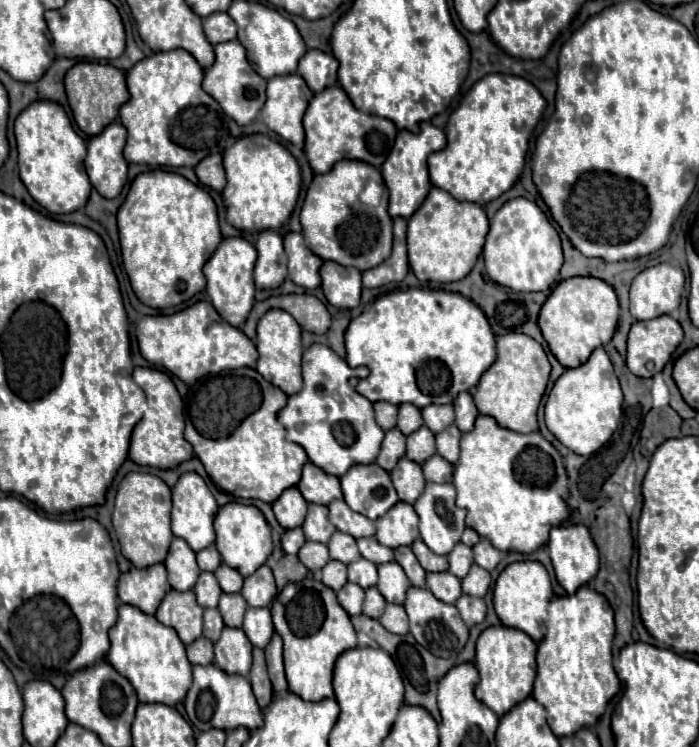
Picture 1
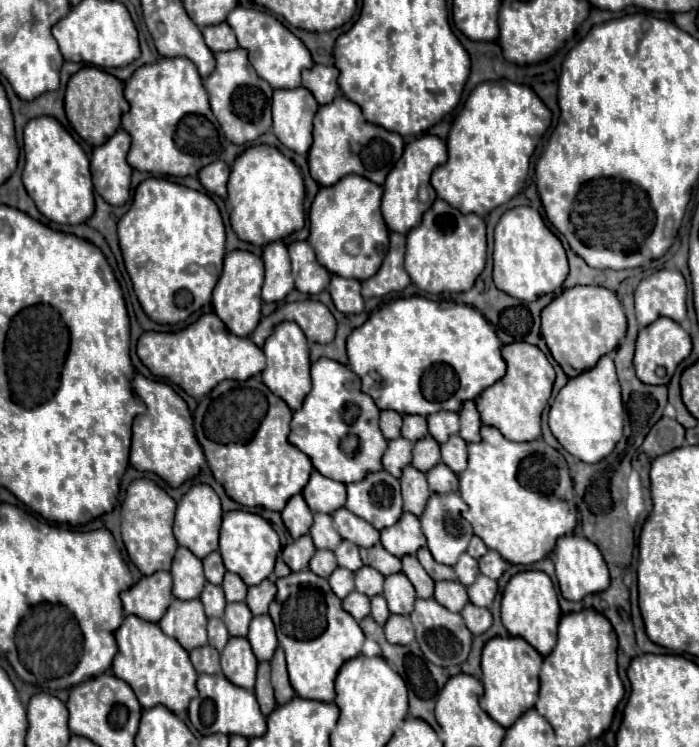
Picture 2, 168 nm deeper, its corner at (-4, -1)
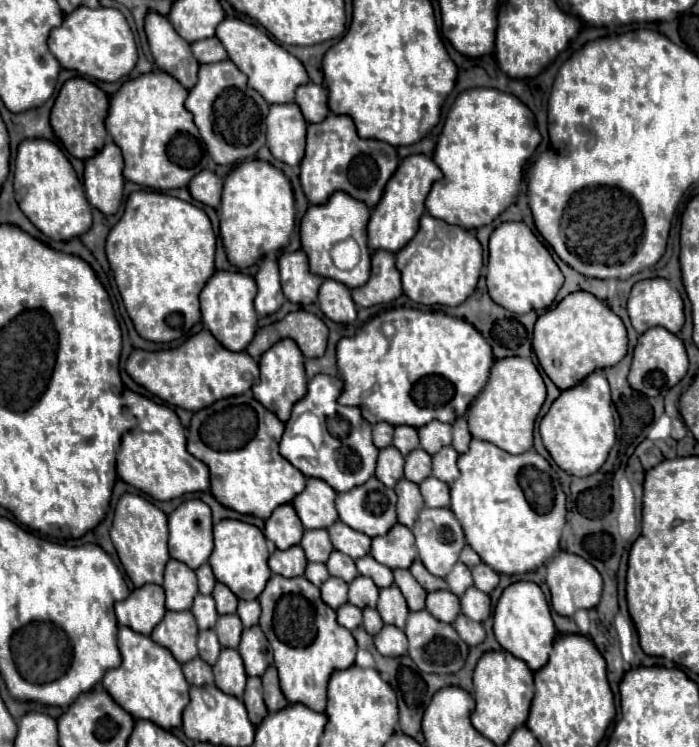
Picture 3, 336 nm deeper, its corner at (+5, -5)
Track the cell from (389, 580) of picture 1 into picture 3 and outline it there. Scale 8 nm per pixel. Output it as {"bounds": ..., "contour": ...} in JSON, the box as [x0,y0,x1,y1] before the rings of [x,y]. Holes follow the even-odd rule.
{"bounds":[377,586,409,628],"contour":[[[389,586],[389,588],[379,590],[377,610],[379,610],[385,624],[393,624],[397,628],[405,626],[409,610],[407,610],[407,602],[403,602],[403,594],[399,594],[397,586]]]}

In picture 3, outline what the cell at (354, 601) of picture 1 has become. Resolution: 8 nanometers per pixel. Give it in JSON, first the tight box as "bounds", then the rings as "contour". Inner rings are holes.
{"bounds":[337,602,363,630],"contour":[[[349,602],[343,604],[339,610],[337,610],[337,620],[341,626],[345,626],[347,630],[353,630],[357,626],[361,626],[363,622],[363,610],[359,610],[357,606],[351,606]]]}

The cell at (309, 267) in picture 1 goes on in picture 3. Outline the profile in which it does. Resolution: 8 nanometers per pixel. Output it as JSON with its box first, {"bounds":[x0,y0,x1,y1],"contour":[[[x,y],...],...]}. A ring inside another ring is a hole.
{"bounds":[279,250,323,306],"contour":[[[303,250],[281,254],[279,272],[281,272],[283,294],[287,300],[301,306],[317,300],[317,292],[323,278],[309,272],[307,254],[303,254]]]}

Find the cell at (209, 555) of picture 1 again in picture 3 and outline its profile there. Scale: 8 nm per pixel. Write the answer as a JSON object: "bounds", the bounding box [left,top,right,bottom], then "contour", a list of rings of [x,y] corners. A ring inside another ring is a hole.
{"bounds":[195,564,215,594],"contour":[[[203,564],[195,572],[197,572],[197,578],[199,578],[199,592],[201,594],[211,594],[213,592],[213,586],[215,586],[215,576],[213,576],[211,566],[209,564]]]}

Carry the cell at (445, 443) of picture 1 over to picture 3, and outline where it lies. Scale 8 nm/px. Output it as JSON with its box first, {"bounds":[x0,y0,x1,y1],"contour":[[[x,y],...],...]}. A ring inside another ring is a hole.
{"bounds":[433,446,459,484],"contour":[[[443,446],[443,450],[439,450],[433,456],[433,476],[453,484],[455,478],[459,476],[459,468],[457,468],[457,450],[453,446]]]}

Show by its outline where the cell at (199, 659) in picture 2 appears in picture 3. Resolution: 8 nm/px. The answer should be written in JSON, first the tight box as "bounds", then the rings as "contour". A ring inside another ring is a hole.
{"bounds":[183,656,213,686],"contour":[[[199,656],[191,662],[183,664],[183,674],[191,686],[205,686],[213,684],[213,670],[207,662],[203,662]]]}

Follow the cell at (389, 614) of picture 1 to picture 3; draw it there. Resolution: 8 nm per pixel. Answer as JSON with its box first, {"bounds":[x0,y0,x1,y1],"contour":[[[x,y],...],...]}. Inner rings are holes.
{"bounds":[375,626,407,656],"contour":[[[383,626],[375,636],[375,648],[383,656],[403,656],[407,654],[407,636],[397,626]]]}

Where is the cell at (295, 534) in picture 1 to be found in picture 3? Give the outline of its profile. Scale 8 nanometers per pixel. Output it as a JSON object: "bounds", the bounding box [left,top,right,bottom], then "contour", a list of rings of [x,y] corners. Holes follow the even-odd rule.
{"bounds":[269,546,307,578],"contour":[[[291,546],[287,550],[275,550],[269,556],[269,568],[273,574],[281,574],[285,578],[295,578],[305,572],[307,558],[301,546]]]}

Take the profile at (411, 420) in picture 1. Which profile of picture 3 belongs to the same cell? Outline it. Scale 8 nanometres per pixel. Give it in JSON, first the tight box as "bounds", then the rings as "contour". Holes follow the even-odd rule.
{"bounds":[393,426,419,456],"contour":[[[395,426],[395,436],[393,436],[393,446],[407,456],[411,450],[419,448],[419,436],[413,426]]]}

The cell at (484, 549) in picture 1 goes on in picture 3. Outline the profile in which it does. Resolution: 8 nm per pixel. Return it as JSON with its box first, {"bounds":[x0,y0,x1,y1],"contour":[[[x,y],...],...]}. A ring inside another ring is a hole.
{"bounds":[471,564,499,592],"contour":[[[479,564],[475,568],[471,568],[471,574],[473,574],[473,580],[475,580],[475,586],[481,590],[481,592],[491,592],[497,584],[499,584],[499,574],[489,568],[487,564]]]}

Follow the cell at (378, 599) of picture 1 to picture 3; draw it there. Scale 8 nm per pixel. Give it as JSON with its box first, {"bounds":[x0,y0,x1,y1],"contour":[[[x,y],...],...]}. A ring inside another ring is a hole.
{"bounds":[363,608,383,636],"contour":[[[373,608],[363,610],[363,628],[365,628],[371,636],[375,636],[375,634],[381,630],[381,626],[383,626],[383,620],[381,620],[381,616],[379,616],[377,610],[373,610]]]}

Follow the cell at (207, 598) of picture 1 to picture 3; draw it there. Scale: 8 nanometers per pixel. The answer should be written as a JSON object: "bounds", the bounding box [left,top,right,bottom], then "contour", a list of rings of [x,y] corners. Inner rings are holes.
{"bounds":[191,594,219,630],"contour":[[[197,594],[197,596],[195,596],[195,602],[193,602],[191,612],[195,614],[195,620],[197,620],[199,630],[213,628],[213,626],[215,626],[215,620],[217,620],[217,616],[219,616],[217,610],[215,610],[215,600],[213,600],[213,596],[205,596],[205,594]]]}

